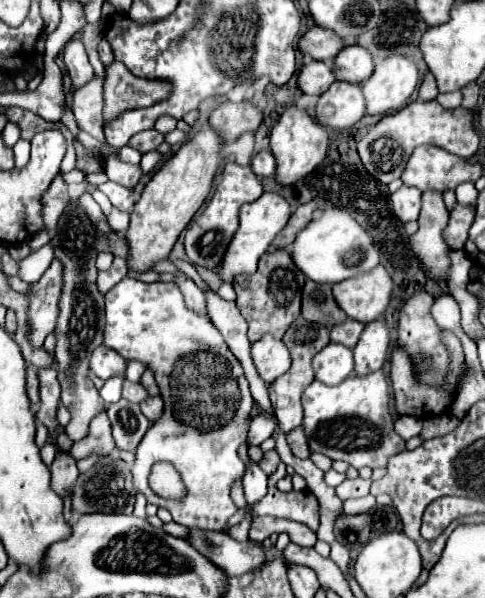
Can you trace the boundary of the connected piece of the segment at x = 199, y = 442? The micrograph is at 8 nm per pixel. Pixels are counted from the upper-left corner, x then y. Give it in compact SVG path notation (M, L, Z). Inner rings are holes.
M125 277L105 295L105 317L107 317L107 325L105 325L103 345L109 349L115 349L125 361L135 359L135 361L141 361L147 369L151 369L159 383L161 397L165 399L163 417L149 427L141 445L137 447L135 463L133 463L135 487L145 495L147 503L167 509L173 515L173 521L179 525L185 525L189 529L197 527L205 531L225 531L229 517L237 511L237 505L229 497L229 485L233 483L233 479L245 473L245 465L237 455L237 447L247 439L249 419L253 411L253 397L249 393L249 383L243 375L239 361L225 345L217 327L209 319L195 315L193 311L187 309L183 301L183 293L173 281L171 283L163 283L163 281L143 283L143 281ZM157 461L171 461L181 473L187 487L187 497L183 501L161 499L149 489L147 485L149 469Z

